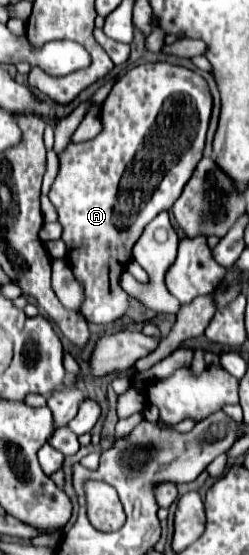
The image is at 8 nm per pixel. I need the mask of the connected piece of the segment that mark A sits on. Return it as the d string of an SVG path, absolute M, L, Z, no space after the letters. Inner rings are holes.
M167 62L141 64L123 74L101 104L103 130L93 140L71 144L57 154L59 174L51 184L49 198L59 212L69 266L85 288L85 302L81 306L85 320L95 324L111 324L127 312L129 296L121 290L119 282L127 262L131 260L131 248L141 236L143 228L159 212L173 206L193 174L193 168L201 160L211 106L213 100L207 82L197 72Z

